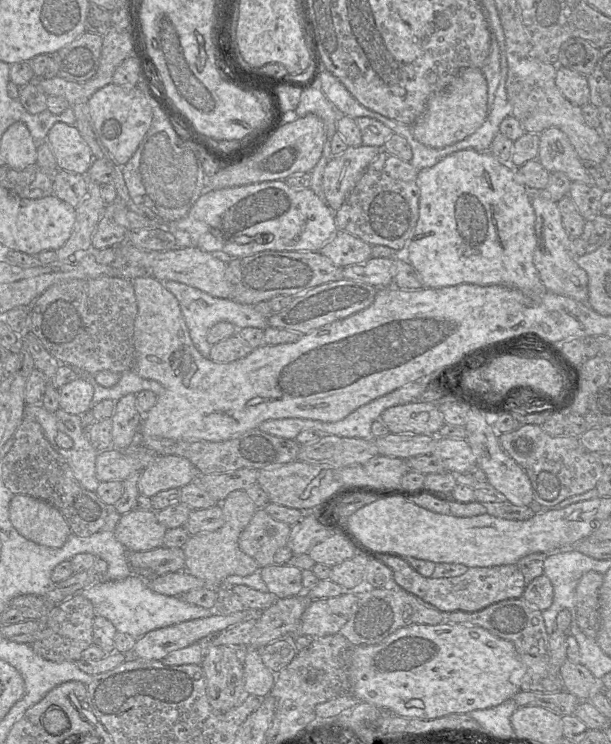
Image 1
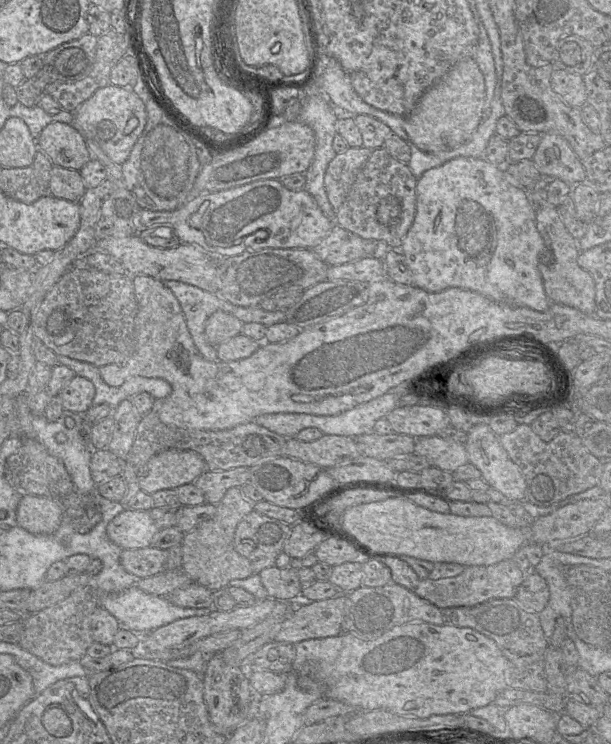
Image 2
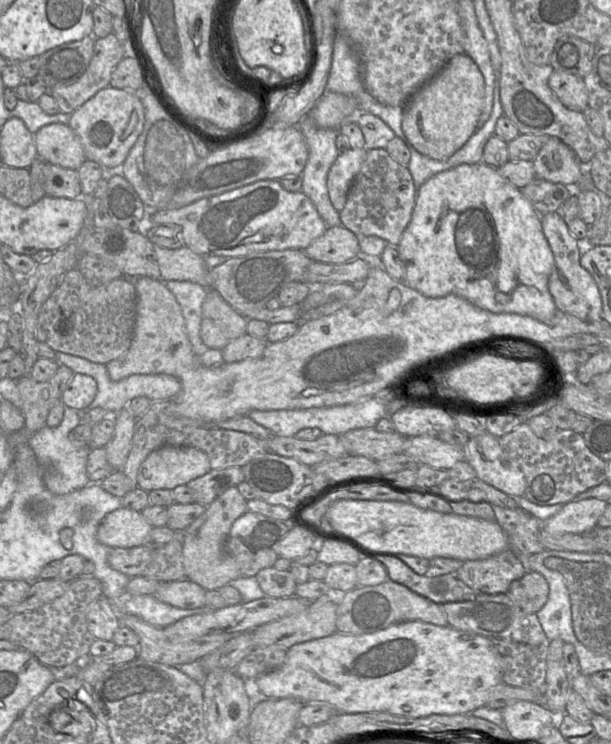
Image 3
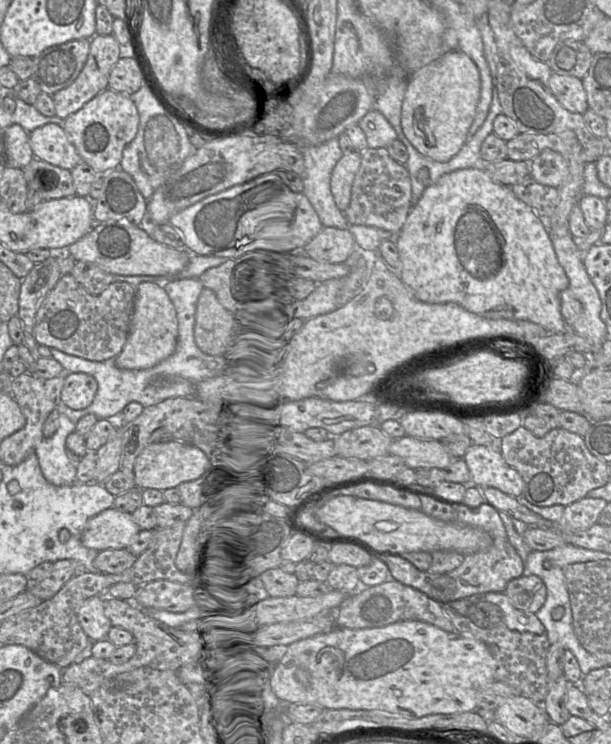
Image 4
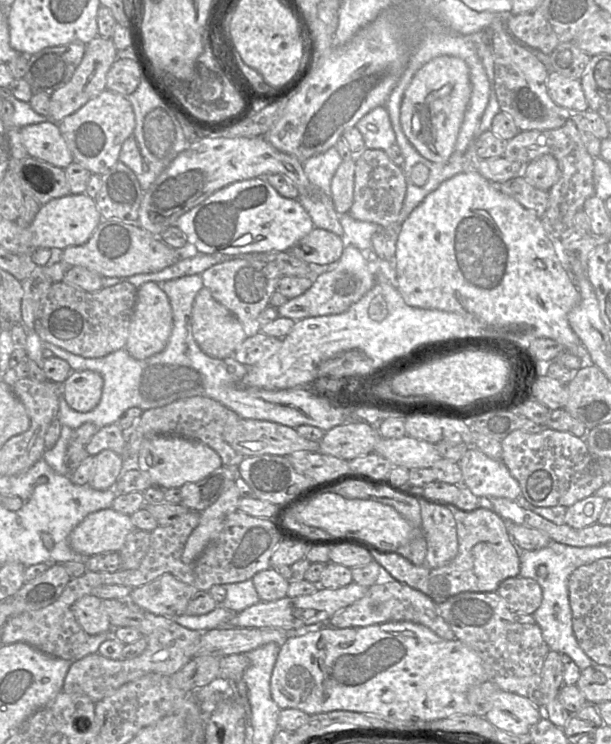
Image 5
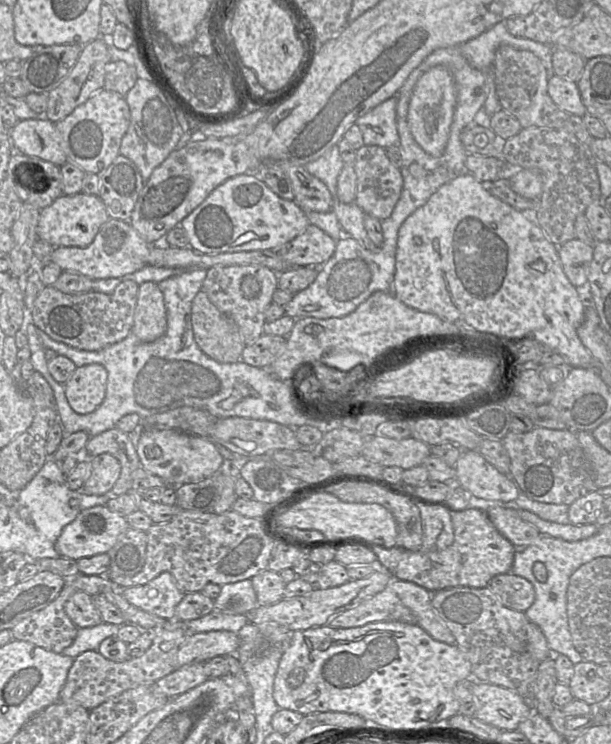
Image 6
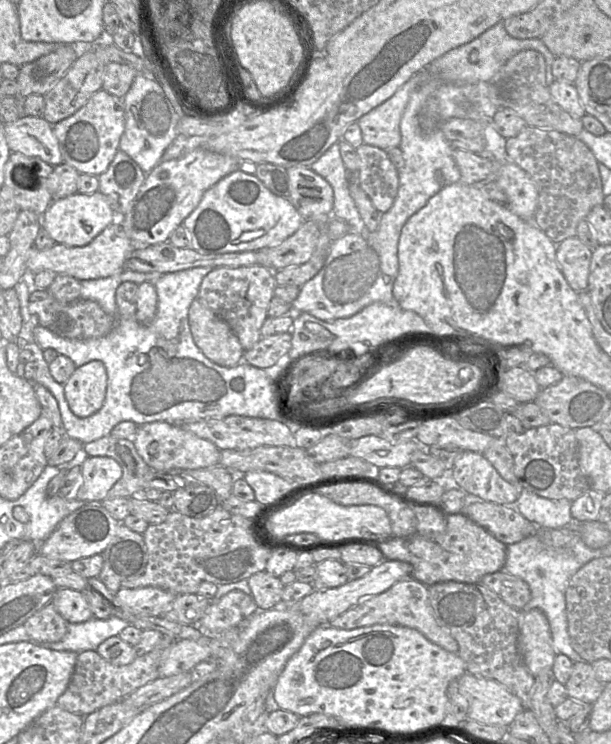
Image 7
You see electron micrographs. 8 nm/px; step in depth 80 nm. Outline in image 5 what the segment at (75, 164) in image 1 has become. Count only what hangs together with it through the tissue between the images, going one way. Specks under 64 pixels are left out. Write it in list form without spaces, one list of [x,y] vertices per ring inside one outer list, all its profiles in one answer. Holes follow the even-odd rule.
[[[47,120],[24,126],[19,130],[28,156],[65,169],[73,162],[73,156],[58,124],[53,120]]]

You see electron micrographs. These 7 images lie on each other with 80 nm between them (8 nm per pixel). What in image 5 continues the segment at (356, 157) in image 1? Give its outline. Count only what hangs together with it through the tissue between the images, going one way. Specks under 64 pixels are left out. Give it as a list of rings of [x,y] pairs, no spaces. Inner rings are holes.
[[[355,159],[343,160],[331,180],[332,200],[338,214],[347,213],[354,199]]]

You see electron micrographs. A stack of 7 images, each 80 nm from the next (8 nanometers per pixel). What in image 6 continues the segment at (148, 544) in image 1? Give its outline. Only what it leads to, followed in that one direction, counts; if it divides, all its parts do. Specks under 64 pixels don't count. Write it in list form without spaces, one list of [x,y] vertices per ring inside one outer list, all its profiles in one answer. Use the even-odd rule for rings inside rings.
[[[106,505],[94,506],[81,511],[71,523],[63,528],[55,542],[55,550],[61,557],[76,561],[107,553],[128,528],[126,517],[111,511]]]

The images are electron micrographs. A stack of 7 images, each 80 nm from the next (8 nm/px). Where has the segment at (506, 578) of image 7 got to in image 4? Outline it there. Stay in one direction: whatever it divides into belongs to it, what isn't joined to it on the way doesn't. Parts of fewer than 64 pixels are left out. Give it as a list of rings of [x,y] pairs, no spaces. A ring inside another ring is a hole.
[[[529,575],[510,580],[504,593],[515,608],[535,614],[545,603],[547,589],[541,578]]]

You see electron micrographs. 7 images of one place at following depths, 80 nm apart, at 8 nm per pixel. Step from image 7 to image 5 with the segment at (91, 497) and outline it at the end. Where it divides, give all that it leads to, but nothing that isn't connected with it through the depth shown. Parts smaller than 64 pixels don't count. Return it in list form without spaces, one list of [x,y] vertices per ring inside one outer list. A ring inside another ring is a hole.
[[[106,449],[94,456],[94,468],[88,485],[96,490],[112,488],[123,472],[122,456]]]

